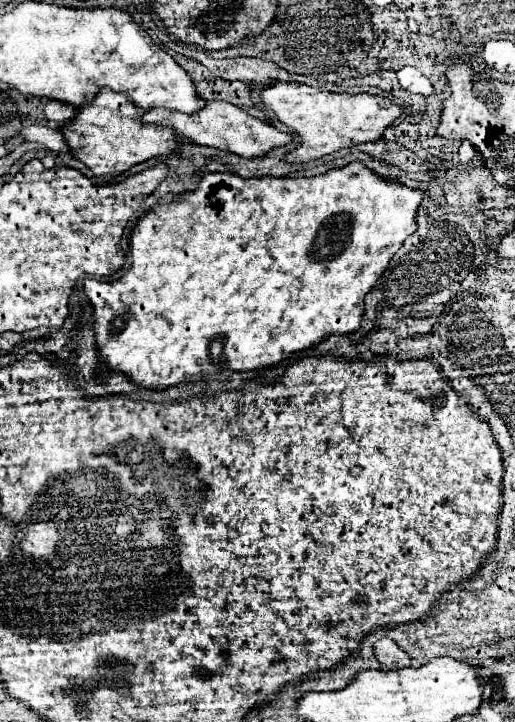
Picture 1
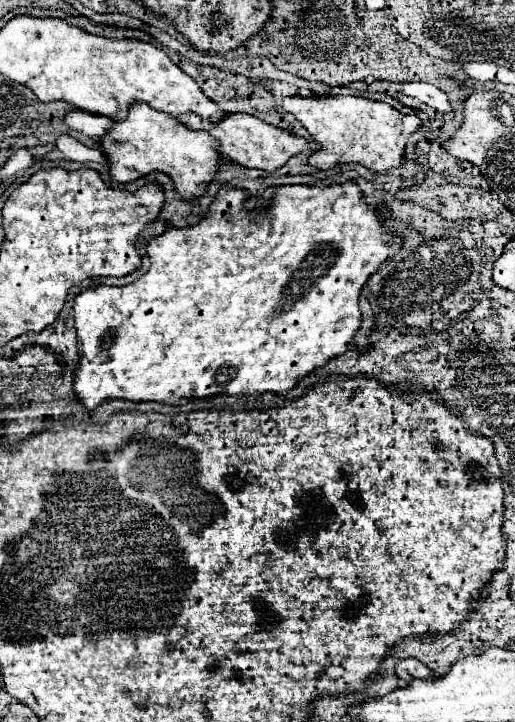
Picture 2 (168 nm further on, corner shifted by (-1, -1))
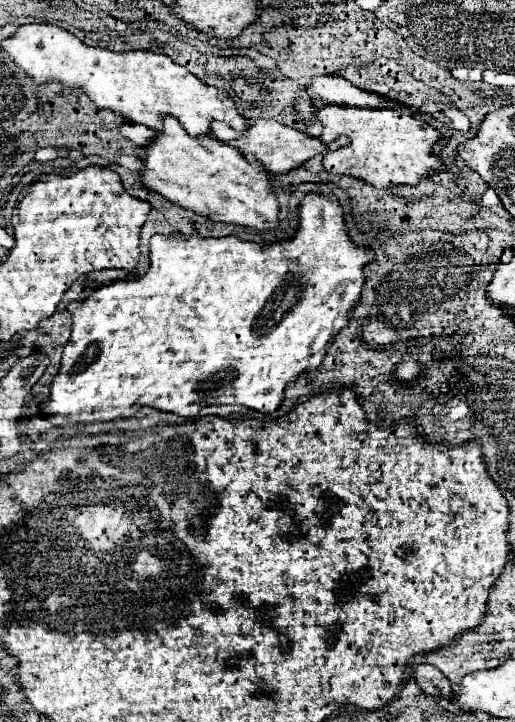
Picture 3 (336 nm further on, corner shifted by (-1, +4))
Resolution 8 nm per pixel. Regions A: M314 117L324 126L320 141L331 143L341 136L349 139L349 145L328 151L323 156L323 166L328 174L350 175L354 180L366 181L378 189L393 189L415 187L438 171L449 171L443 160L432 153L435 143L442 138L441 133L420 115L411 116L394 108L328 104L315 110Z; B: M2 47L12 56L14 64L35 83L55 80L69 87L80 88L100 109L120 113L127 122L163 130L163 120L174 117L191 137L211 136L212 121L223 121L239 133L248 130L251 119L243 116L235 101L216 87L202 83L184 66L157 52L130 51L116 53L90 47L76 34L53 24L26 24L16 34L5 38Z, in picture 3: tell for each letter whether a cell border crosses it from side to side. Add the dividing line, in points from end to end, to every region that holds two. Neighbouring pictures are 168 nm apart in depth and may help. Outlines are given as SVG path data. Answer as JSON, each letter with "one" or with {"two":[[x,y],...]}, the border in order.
{"A":"one","B":"one"}

